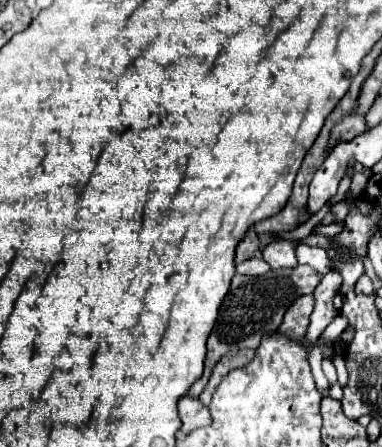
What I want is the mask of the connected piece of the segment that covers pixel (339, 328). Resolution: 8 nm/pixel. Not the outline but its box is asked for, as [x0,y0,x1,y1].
[319,315,348,343]

